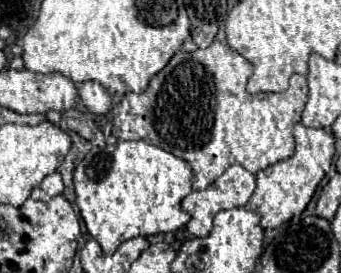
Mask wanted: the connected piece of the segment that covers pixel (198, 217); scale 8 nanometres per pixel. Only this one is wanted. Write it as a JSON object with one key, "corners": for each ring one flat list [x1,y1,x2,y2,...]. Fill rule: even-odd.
{"corners":[[234,164,234,166,230,166,220,178,216,178,208,188,190,192,190,194,182,200,182,210,192,216,190,222,186,224,188,234,190,234,190,236,196,236,196,238,208,236,210,230,212,230,212,220,214,220,214,216,216,216,220,210,244,206,244,204,250,200,254,188,256,188,256,176,254,176,252,172,248,172,246,168]]}

